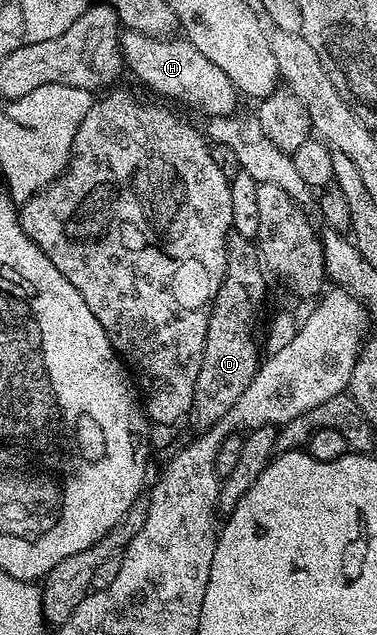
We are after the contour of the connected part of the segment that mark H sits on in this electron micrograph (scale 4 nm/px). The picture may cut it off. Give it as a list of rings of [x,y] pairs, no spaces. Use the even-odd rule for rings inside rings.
[[[125,29],[121,34],[121,60],[150,89],[173,101],[186,101],[199,112],[210,117],[228,117],[239,100],[236,87],[220,67],[215,67],[199,47],[184,39],[148,37],[139,31]]]

